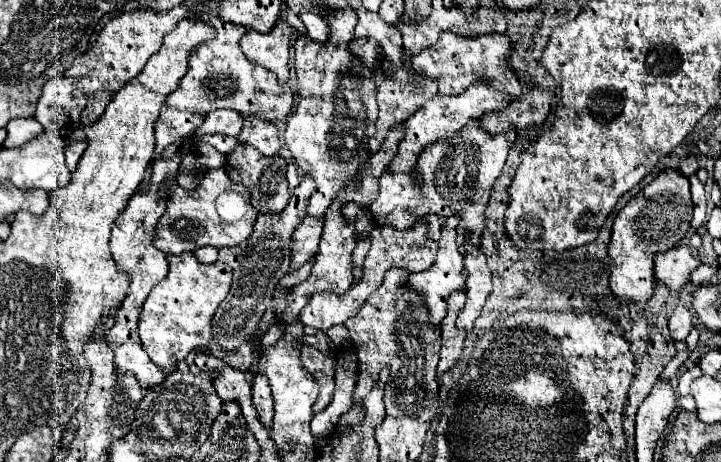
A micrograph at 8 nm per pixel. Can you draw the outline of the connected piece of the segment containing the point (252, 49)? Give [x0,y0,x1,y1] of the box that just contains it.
[240,19,292,85]

